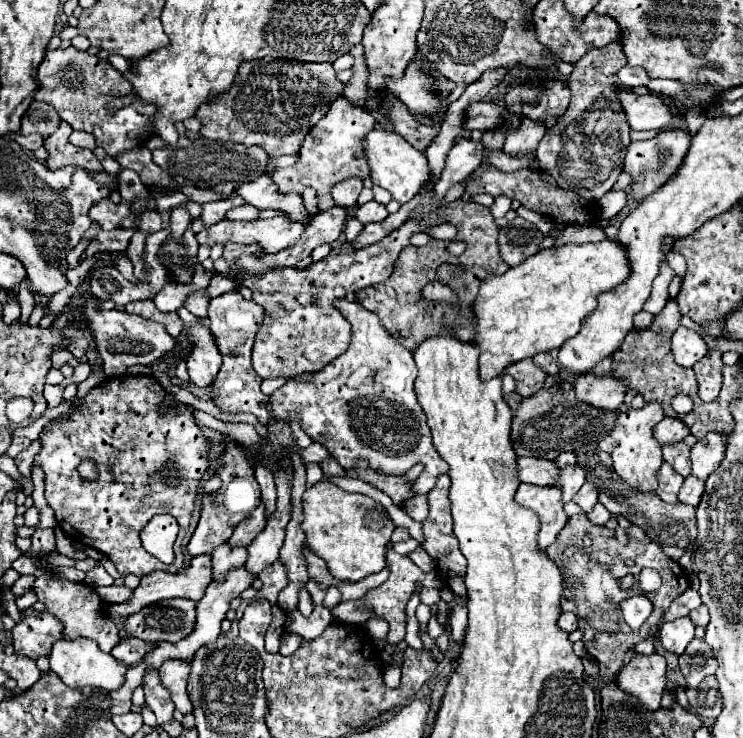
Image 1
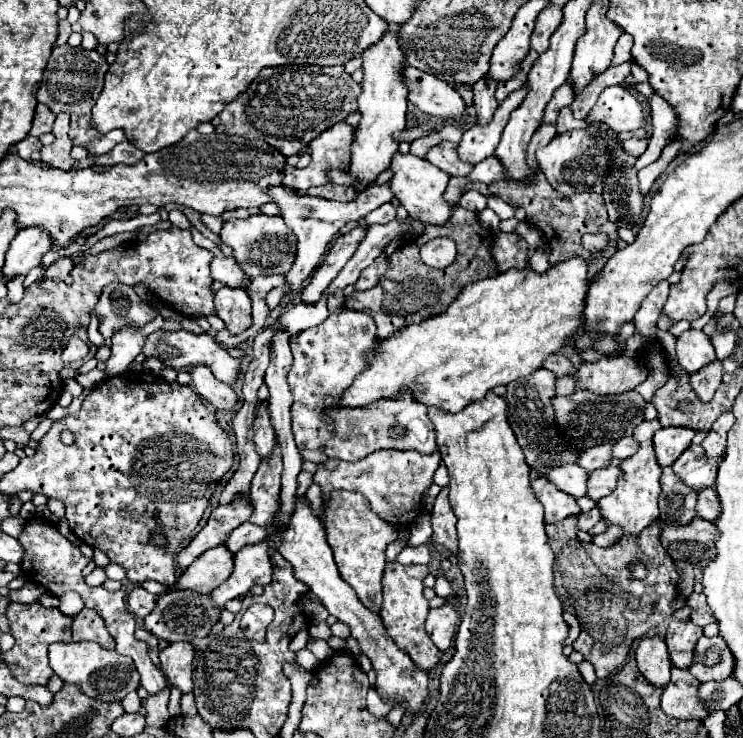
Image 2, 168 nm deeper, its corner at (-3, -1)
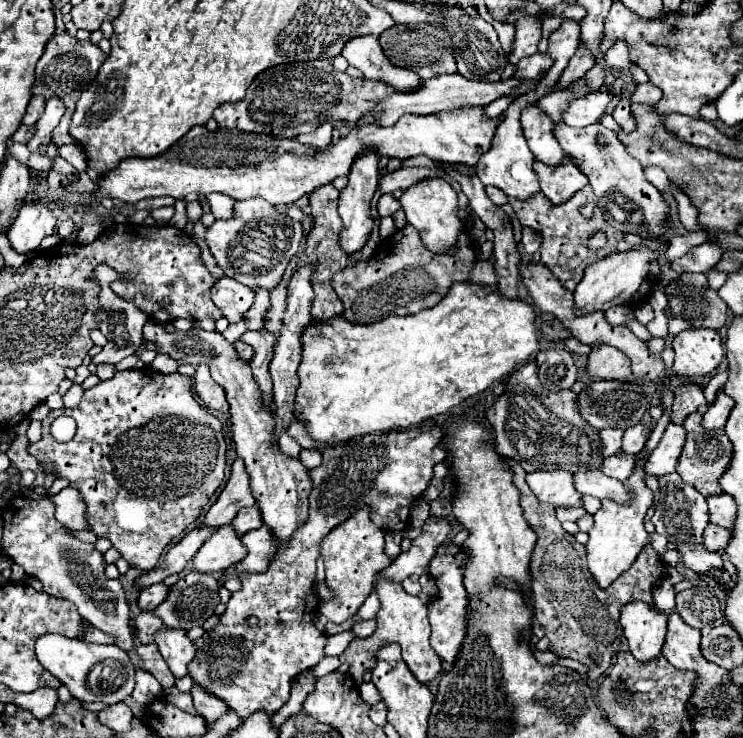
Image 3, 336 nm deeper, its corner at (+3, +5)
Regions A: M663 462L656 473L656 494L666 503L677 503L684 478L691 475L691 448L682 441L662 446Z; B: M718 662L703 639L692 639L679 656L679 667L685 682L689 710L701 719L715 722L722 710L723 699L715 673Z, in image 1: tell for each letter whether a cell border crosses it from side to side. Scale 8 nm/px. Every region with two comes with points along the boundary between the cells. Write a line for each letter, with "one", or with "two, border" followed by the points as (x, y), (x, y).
A: two, border (663, 461), (665, 460), (684, 477)
B: two, border (714, 675), (706, 676), (694, 687), (685, 688)

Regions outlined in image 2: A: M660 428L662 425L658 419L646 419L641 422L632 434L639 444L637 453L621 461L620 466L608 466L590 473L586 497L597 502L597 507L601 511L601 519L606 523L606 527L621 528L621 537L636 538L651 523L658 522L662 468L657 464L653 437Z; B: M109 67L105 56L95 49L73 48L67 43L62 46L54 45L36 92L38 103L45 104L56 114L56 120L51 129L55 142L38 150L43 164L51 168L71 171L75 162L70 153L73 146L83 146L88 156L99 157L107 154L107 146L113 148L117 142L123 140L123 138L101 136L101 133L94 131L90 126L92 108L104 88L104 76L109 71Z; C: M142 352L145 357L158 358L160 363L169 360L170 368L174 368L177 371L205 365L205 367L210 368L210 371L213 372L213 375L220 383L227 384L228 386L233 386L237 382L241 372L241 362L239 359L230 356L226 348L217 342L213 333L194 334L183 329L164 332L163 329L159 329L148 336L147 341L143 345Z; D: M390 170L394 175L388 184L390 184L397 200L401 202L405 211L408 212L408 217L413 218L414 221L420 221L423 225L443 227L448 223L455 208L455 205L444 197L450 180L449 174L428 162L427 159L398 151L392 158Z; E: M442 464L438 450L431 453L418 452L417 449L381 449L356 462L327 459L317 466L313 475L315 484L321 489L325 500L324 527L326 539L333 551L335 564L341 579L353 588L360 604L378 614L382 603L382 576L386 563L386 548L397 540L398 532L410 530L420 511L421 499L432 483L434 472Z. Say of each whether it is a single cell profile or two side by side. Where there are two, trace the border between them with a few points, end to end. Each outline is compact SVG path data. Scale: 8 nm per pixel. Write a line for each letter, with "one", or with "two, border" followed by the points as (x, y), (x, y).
A: two, border (620, 466), (621, 472), (615, 487), (597, 502)
B: two, border (56, 115), (63, 111), (69, 117), (67, 135), (73, 145)
C: one
D: one
E: two, border (325, 501), (336, 490), (340, 489), (360, 493), (368, 501), (370, 507), (398, 531)

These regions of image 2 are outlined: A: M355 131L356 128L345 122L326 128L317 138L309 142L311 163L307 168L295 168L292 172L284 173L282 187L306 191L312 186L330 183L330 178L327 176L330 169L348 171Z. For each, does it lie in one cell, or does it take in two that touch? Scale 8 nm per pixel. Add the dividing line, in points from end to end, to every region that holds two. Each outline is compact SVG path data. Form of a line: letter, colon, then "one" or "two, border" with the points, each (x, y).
A: one

